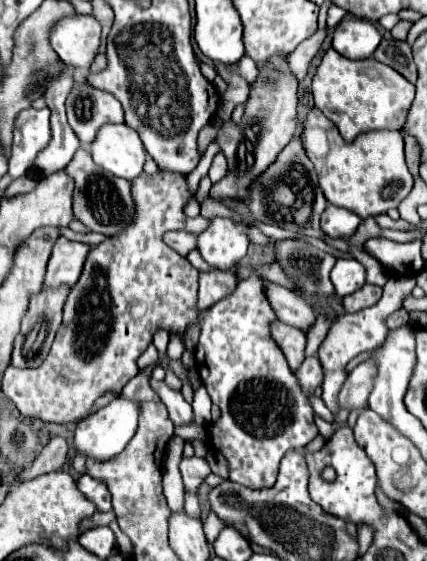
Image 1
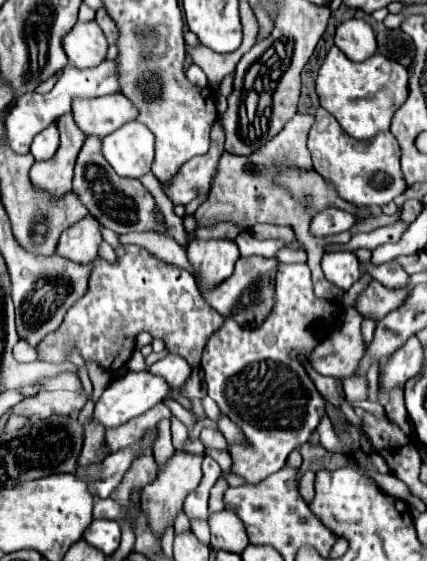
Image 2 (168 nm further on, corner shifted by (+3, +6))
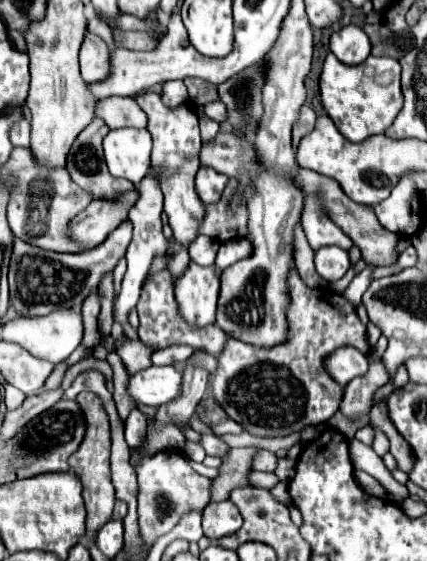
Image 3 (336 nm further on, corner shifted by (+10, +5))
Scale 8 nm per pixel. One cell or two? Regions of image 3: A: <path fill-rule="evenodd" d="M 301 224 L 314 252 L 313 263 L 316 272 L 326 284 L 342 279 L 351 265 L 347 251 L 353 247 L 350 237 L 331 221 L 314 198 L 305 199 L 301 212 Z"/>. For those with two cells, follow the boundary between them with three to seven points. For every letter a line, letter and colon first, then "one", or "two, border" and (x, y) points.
A: two, border (346, 252), (339, 246), (326, 245), (320, 247), (314, 253)

